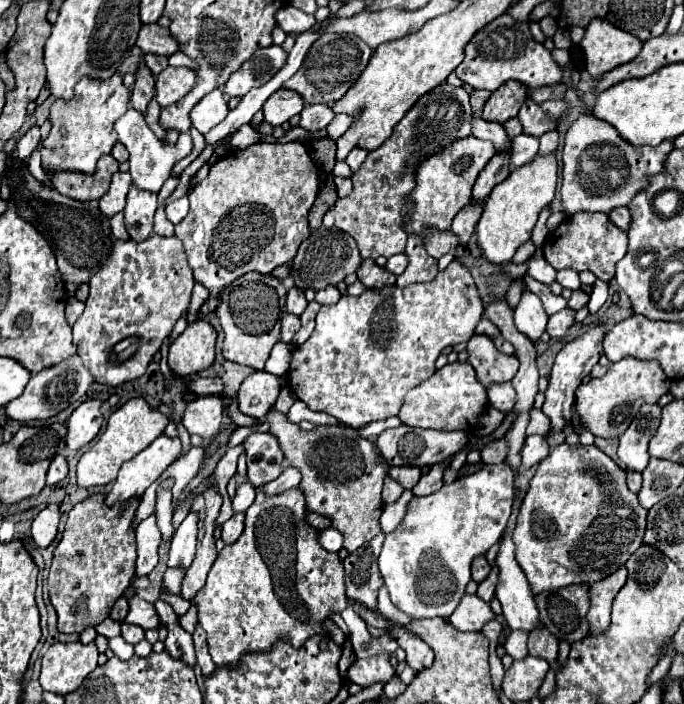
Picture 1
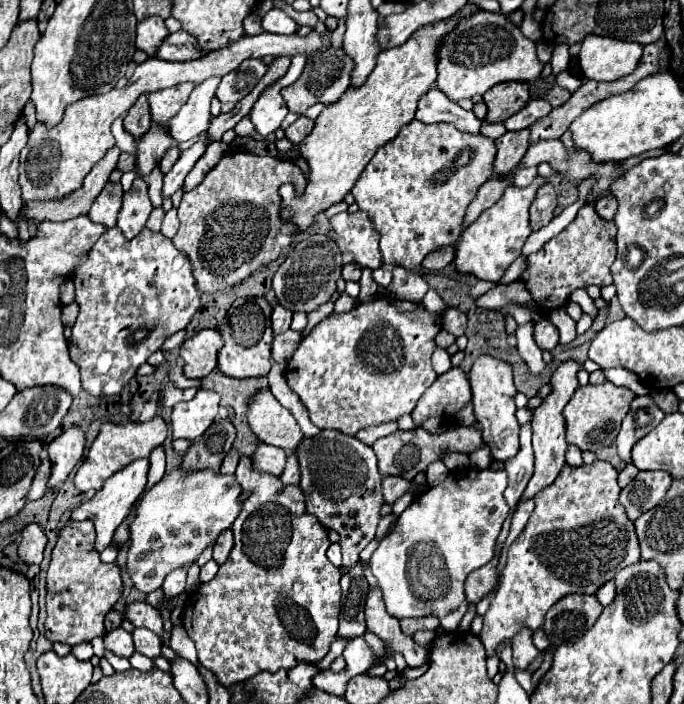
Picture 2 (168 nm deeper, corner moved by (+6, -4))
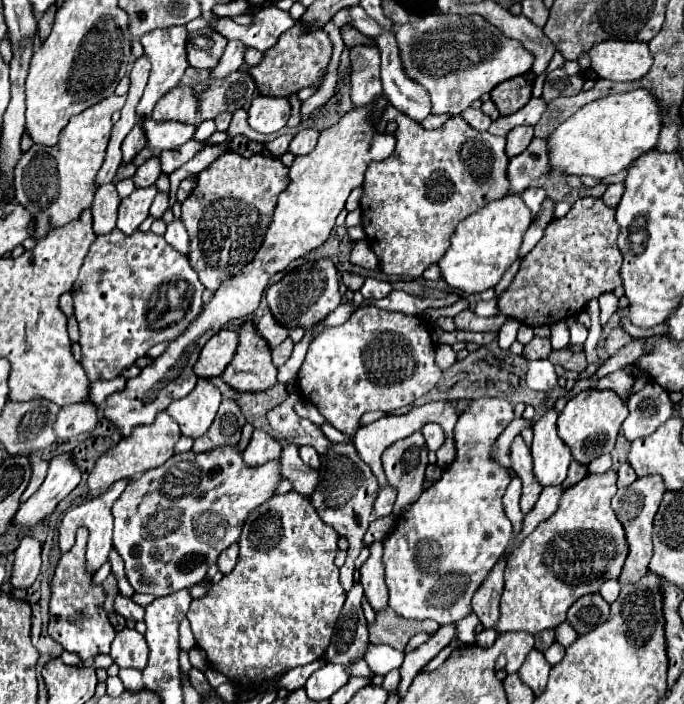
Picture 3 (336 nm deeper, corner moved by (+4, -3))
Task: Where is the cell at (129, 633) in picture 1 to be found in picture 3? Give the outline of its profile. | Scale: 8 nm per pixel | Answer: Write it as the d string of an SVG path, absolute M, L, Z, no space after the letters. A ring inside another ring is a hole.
M124 629L116 633L110 657L118 667L144 669L148 661L148 645L144 635L140 635L136 629Z

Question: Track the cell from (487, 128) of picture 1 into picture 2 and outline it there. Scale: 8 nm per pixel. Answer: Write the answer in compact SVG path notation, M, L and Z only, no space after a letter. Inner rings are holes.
M438 88L428 90L428 94L424 94L424 98L418 102L416 118L426 124L450 122L458 130L468 134L480 134L482 128L482 120L478 120L472 110L460 108L456 102L448 100L446 94L440 92Z

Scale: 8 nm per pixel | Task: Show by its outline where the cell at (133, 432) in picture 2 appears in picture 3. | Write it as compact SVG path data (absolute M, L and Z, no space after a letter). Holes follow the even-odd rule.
M166 411L158 413L156 419L154 419L154 423L134 427L130 437L122 439L118 445L114 445L110 451L106 451L96 461L96 467L94 467L94 471L88 477L88 489L104 493L108 489L108 485L112 485L114 481L132 479L132 477L138 477L140 473L148 471L152 467L164 465L164 461L168 461L174 455L174 445L176 445L178 439L180 439L180 427L178 427L178 423Z

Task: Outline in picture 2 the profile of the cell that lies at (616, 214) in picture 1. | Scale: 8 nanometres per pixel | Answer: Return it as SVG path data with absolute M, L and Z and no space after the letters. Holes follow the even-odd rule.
M600 198L596 202L596 212L604 218L604 220L614 220L614 214L618 210L618 202L614 198Z

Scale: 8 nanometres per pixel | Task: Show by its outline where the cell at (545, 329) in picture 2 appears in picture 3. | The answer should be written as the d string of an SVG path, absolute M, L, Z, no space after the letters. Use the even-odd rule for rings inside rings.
M534 337L526 347L522 357L532 361L532 359L546 359L550 355L552 347L550 347L550 339L542 339L542 337Z

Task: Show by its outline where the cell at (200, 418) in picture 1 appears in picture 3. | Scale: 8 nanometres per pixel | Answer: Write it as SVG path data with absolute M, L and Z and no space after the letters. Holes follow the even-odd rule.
M198 379L196 387L184 399L172 401L166 411L178 421L182 435L198 439L212 425L220 399L222 395L218 387L214 387L206 379Z

